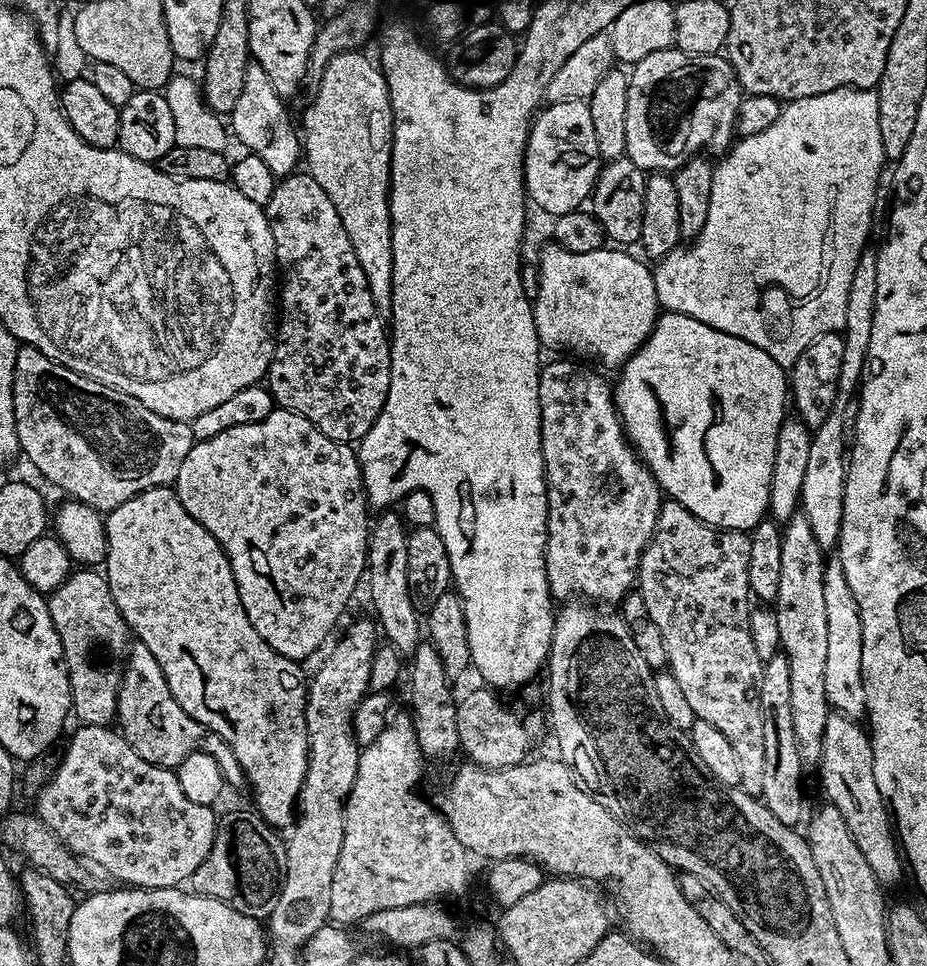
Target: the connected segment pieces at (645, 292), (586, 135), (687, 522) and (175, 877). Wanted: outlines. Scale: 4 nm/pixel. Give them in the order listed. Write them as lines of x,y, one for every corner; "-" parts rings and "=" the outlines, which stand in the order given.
549,242
541,250
538,259
540,285
534,297
532,317
545,349
561,348
564,354
589,356
597,360
592,361
597,365
605,364
616,370
648,341
661,311
653,269
628,252
631,251
605,246
578,254
555,242
=
585,101
548,104
533,119
532,131
528,133
528,148
524,152
524,187
531,203
533,200
542,211
549,212
549,217
577,211
583,205
580,203
583,200
585,203
591,197
601,167
598,137
594,134
594,121
590,118
590,110
=
665,499
656,519
656,529
640,556
638,591
646,602
646,610
650,610
650,618
658,625
662,642
666,642
668,668
686,693
686,702
690,702
698,720
722,730
723,736
732,743
738,758
739,787
746,794
759,797
766,766
766,734
762,730
764,719
760,709
762,661
750,639
750,546
748,532
713,528
690,514
678,501
=
80,724
56,773
39,789
35,815
70,849
89,865
97,864
116,882
133,888
174,888
191,881
194,870
206,862
216,837
218,812
215,807
190,802
178,786
171,768
146,762
115,727

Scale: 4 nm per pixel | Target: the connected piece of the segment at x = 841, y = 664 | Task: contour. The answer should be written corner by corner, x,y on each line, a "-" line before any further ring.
839,555
827,557
822,590
826,597
827,623
826,698
839,715
860,718
865,715
866,706
862,678
862,622
858,602
854,602
854,594
850,594
850,582
846,582
846,574
842,574

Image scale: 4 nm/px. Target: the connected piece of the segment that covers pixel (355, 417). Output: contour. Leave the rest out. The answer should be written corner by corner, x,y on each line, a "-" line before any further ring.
297,170
283,177
263,209
274,238
276,263
282,277
278,288
278,327
274,333
276,346
272,350
272,361
268,363
266,387
283,411
297,412
322,430
326,438
340,444
359,442
370,426
374,426
390,390
392,345
385,317
379,314
352,316
354,257
350,238
346,238
346,226
342,226
334,202
330,202
326,190
322,190
307,171

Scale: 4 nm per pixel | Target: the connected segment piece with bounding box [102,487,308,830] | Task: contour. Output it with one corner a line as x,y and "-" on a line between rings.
171,487
151,488
126,502
122,502
122,506
113,508
111,512
107,513
105,528
108,534
108,554
104,557
102,572
110,586
110,594
122,614
122,618
128,624
131,635
139,643
148,647
150,654
154,654
154,658
158,658
158,666
162,666
162,670
166,674
170,694
174,694
174,698
178,698
178,706
182,706
182,710
186,710
186,714
190,714
190,718
203,724
208,732
218,734
218,738
222,738
230,746
234,758
238,758
238,762
242,766
245,781
249,785
252,783
252,796
256,799
255,811
259,812
261,818
271,824
273,828
284,830
285,827
287,829
293,823
294,809
300,798
300,787
308,770
308,731
304,717
304,711
308,705
308,684
306,676
304,680
303,670
300,669
303,667
297,661
275,652
262,638
262,634
258,634
258,630
254,630
254,626
242,606
242,598
238,594
238,586
232,573
232,562
225,554
224,547
184,509
182,502

